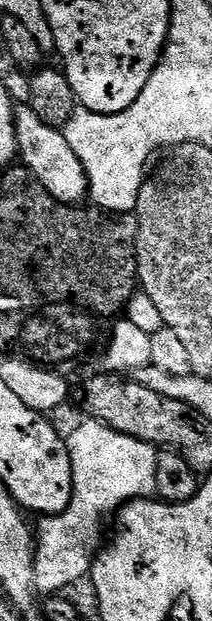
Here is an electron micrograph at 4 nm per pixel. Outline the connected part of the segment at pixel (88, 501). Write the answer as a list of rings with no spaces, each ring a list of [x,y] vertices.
[[[87,418],[85,422],[66,439],[72,461],[72,501],[64,513],[47,515],[36,527],[34,586],[39,592],[62,593],[65,587],[85,580],[103,542],[102,518],[113,516],[131,499],[155,494],[156,448],[136,441],[136,437],[116,433],[97,419]]]

